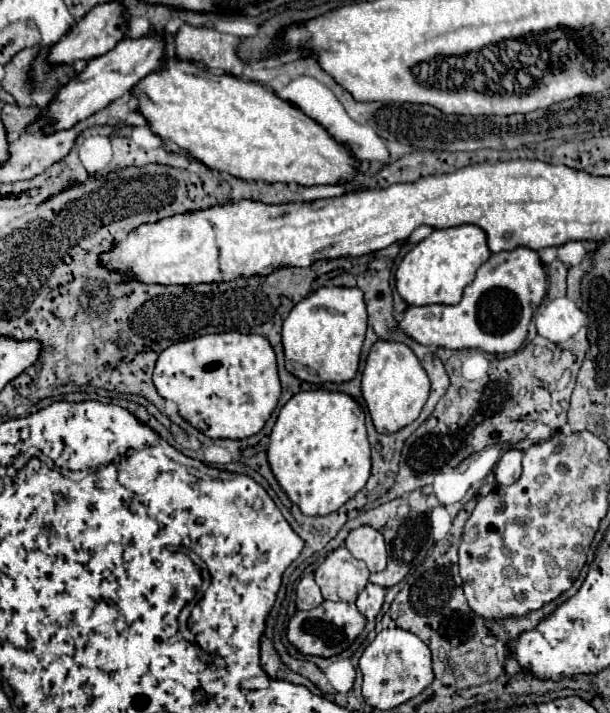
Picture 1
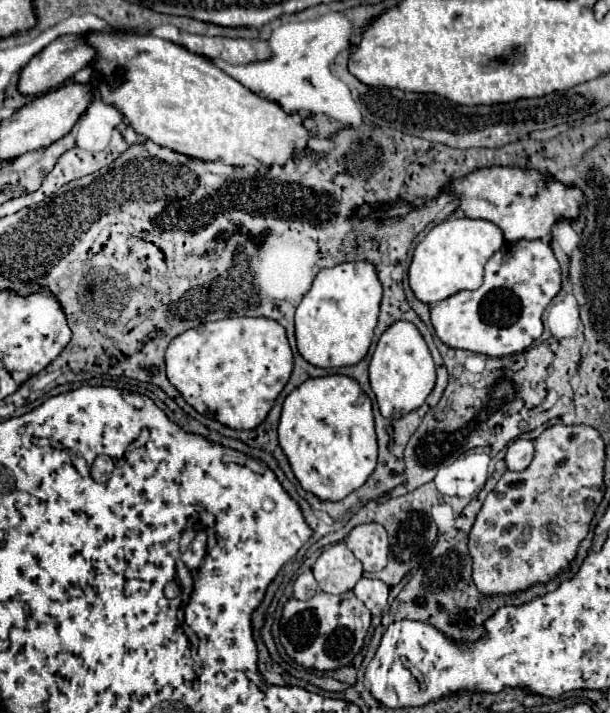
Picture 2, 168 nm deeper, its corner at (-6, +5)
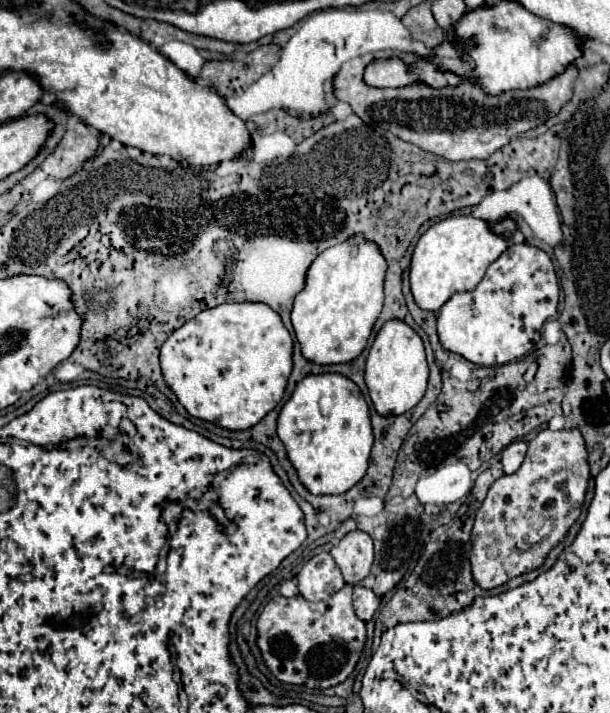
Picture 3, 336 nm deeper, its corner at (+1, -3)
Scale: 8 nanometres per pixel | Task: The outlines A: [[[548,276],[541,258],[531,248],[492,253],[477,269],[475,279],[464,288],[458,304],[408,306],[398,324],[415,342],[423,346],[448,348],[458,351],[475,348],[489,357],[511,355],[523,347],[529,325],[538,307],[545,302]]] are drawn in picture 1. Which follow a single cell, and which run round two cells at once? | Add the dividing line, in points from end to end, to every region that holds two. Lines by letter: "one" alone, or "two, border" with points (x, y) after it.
A: one

